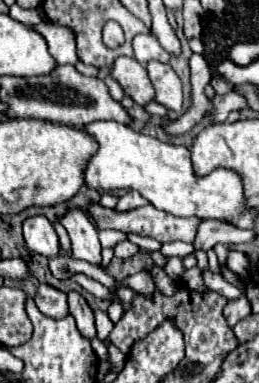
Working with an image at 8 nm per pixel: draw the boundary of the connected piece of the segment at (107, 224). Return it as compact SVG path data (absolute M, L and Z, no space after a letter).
M94 203L90 207L90 213L98 229L118 229L124 233L138 233L144 237L152 237L160 243L168 243L176 239L192 243L196 237L196 229L202 221L198 217L176 217L152 205L118 213L114 209L104 209L98 203Z

